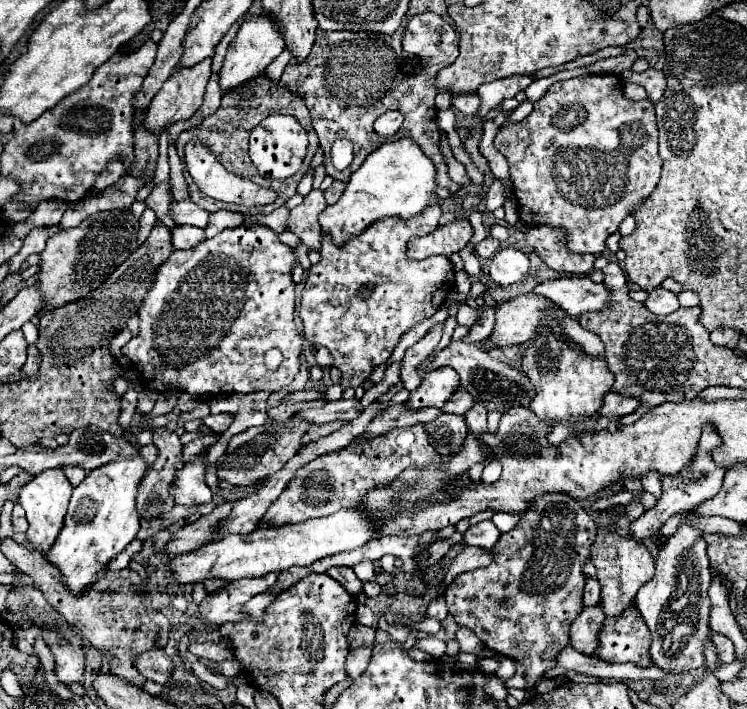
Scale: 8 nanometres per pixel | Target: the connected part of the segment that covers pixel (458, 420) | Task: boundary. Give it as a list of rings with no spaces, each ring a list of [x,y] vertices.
[[[441,414],[439,418],[435,418],[435,422],[427,424],[427,432],[431,438],[431,446],[443,458],[455,456],[463,448],[463,442],[469,434],[463,416],[457,414]]]

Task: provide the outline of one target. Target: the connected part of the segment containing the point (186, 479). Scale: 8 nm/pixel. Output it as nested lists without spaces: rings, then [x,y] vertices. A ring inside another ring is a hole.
[[[207,448],[195,454],[191,462],[187,462],[183,470],[179,470],[173,492],[177,504],[193,506],[193,504],[211,502],[213,492],[205,480],[205,468],[207,468]]]

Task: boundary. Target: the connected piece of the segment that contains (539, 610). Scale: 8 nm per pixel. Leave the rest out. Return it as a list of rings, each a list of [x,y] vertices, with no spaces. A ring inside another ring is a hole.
[[[563,492],[541,494],[533,498],[531,508],[519,520],[519,524],[507,534],[501,534],[493,548],[495,560],[487,568],[459,574],[445,590],[445,602],[456,623],[473,630],[489,650],[509,656],[521,664],[525,668],[523,676],[527,680],[527,690],[539,682],[547,668],[555,666],[555,656],[569,644],[569,626],[575,620],[575,614],[579,614],[579,606],[583,606],[581,564],[589,558],[589,546],[593,538],[595,522],[581,502]],[[501,600],[505,600],[503,606],[497,604]]]

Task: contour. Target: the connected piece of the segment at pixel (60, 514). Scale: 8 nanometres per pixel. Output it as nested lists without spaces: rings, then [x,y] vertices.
[[[49,468],[43,470],[41,474],[33,476],[31,482],[27,482],[21,488],[19,494],[19,504],[25,508],[27,512],[27,522],[29,522],[29,530],[27,530],[27,538],[29,542],[39,550],[39,552],[47,552],[51,548],[51,542],[55,542],[55,538],[59,536],[59,530],[63,528],[63,518],[67,514],[67,506],[69,506],[69,498],[71,498],[71,482],[67,480],[63,468]]]

